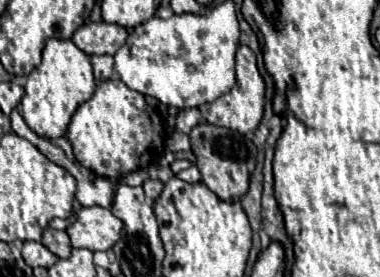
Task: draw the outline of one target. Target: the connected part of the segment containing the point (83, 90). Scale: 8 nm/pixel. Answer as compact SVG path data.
M49 38L43 48L41 64L27 76L25 96L21 98L21 116L27 126L43 138L59 138L67 132L73 112L95 92L93 68L89 56L71 40Z

